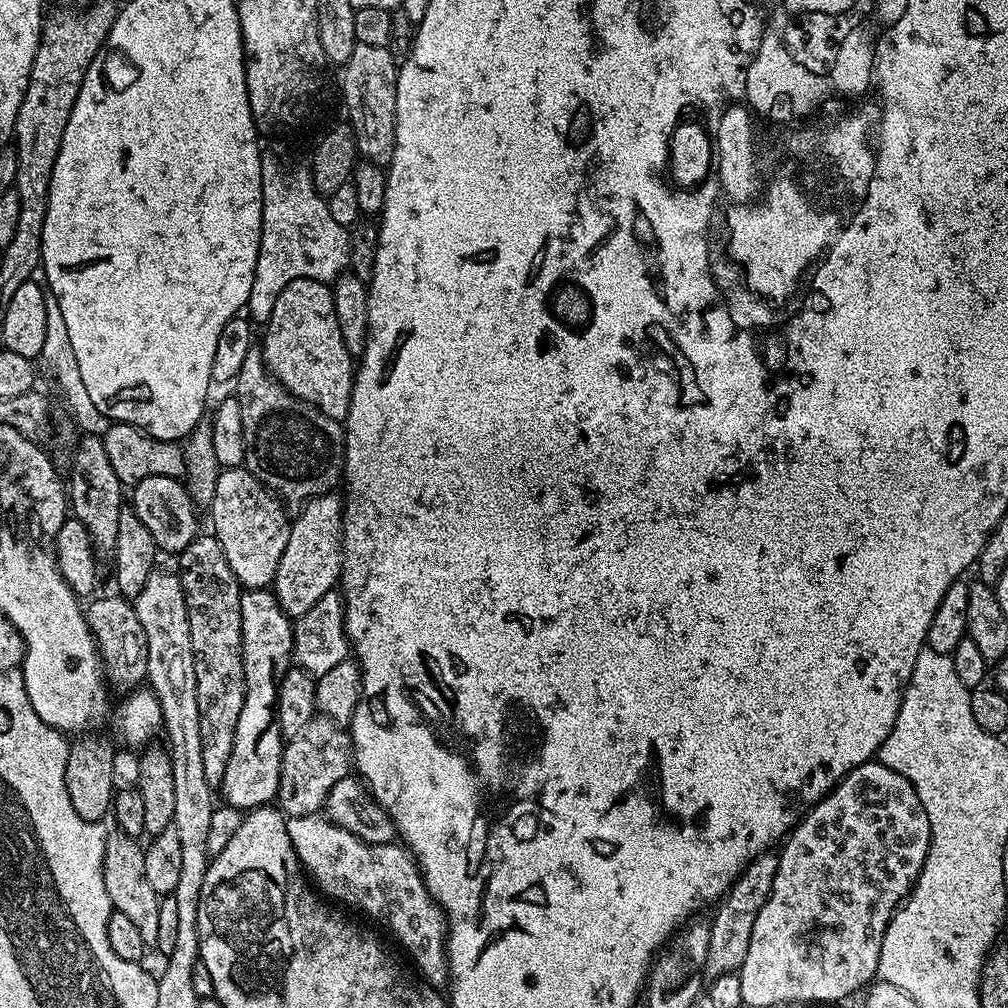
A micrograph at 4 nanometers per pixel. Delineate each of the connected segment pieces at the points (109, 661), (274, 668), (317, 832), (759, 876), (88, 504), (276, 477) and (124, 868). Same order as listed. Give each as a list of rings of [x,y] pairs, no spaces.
[[[119,594],[111,595],[97,595],[91,601],[93,604],[87,605],[84,617],[88,623],[88,629],[92,631],[92,637],[96,639],[96,646],[100,649],[100,659],[104,665],[107,683],[113,689],[136,690],[148,678],[148,671],[146,670],[146,662],[148,661],[146,630],[142,630],[142,622],[138,622],[138,614],[133,601],[126,600]]]
[[[268,588],[241,591],[240,609],[246,698],[242,702],[242,714],[238,714],[230,762],[226,762],[226,774],[222,774],[218,792],[219,795],[220,792],[224,795],[223,803],[241,810],[251,810],[271,805],[278,794],[278,778],[286,741],[280,735],[280,727],[276,721],[276,686],[294,664],[293,621],[276,601],[276,593]]]
[[[323,814],[291,817],[288,833],[301,869],[329,901],[385,924],[393,938],[408,951],[409,958],[416,963],[415,971],[427,983],[433,986],[449,983],[448,918],[428,893],[420,866],[409,849],[396,842],[362,842],[354,834],[346,834],[342,826],[331,824]]]
[[[769,850],[754,858],[742,870],[742,874],[732,883],[732,889],[724,893],[715,905],[716,917],[710,920],[710,950],[706,952],[705,977],[714,981],[722,975],[739,973],[742,962],[746,962],[746,950],[750,950],[750,934],[758,919],[758,910],[766,906],[766,898],[774,886],[774,874],[778,874],[779,855]]]
[[[87,434],[79,438],[81,440],[77,442],[76,454],[72,458],[72,473],[66,476],[66,495],[70,512],[86,526],[97,553],[112,554],[115,553],[118,542],[118,514],[121,508],[125,507],[126,492],[118,474],[114,474],[114,466],[110,466],[110,458],[106,458],[103,439]]]
[[[253,346],[250,354],[246,354],[246,362],[242,362],[242,370],[238,370],[234,381],[234,395],[238,406],[242,406],[243,467],[254,474],[254,478],[258,478],[258,482],[273,496],[283,501],[289,509],[296,510],[309,500],[333,491],[337,487],[335,484],[341,483],[344,475],[343,423],[322,414],[322,410],[318,410],[313,404],[290,394],[290,390],[279,384],[268,371],[259,347]]]
[[[108,832],[108,841],[104,847],[104,881],[113,909],[131,919],[132,925],[141,932],[145,946],[154,946],[158,942],[158,906],[161,897],[156,895],[146,878],[144,848],[140,843],[137,837],[127,836],[125,832]]]

